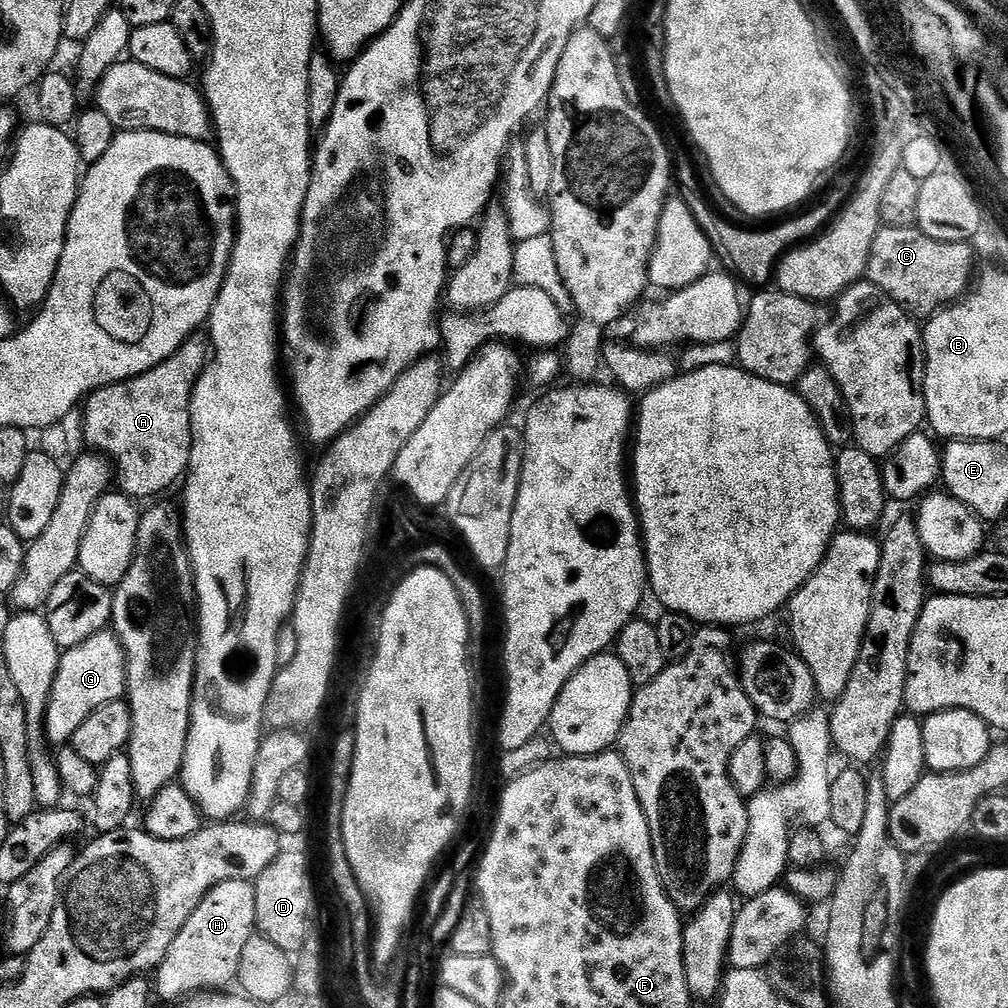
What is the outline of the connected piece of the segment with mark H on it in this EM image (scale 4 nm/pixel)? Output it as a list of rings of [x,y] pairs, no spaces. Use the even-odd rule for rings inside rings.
[[[227,880],[214,886],[190,914],[186,926],[174,938],[166,958],[154,972],[154,992],[164,1000],[183,1001],[204,991],[224,990],[240,975],[246,942],[257,935],[256,885],[250,880]]]

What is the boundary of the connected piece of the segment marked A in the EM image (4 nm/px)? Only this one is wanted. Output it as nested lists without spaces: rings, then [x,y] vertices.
[[[194,334],[182,347],[176,351],[170,358],[166,358],[158,366],[154,366],[150,370],[146,370],[142,374],[138,374],[129,380],[123,380],[117,384],[111,384],[105,388],[99,388],[97,392],[91,393],[83,401],[82,413],[84,412],[84,436],[82,432],[82,440],[85,440],[89,449],[95,450],[102,456],[109,457],[114,465],[114,476],[118,481],[119,491],[125,496],[131,496],[137,501],[144,502],[147,496],[156,496],[159,492],[164,492],[167,488],[172,488],[176,483],[179,485],[185,479],[188,466],[192,462],[192,391],[196,389],[198,378],[204,372],[205,366],[212,355],[212,345],[209,337],[204,334]]]

